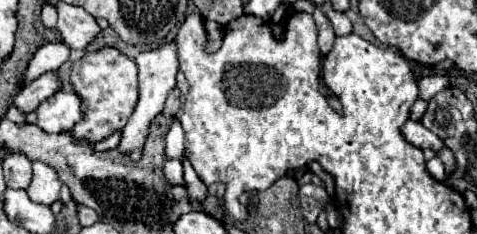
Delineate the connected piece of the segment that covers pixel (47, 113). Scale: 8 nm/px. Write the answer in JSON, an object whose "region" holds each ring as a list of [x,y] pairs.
{"region":[[[57,91],[35,113],[37,127],[45,133],[65,133],[81,119],[81,99],[73,91]]]}

